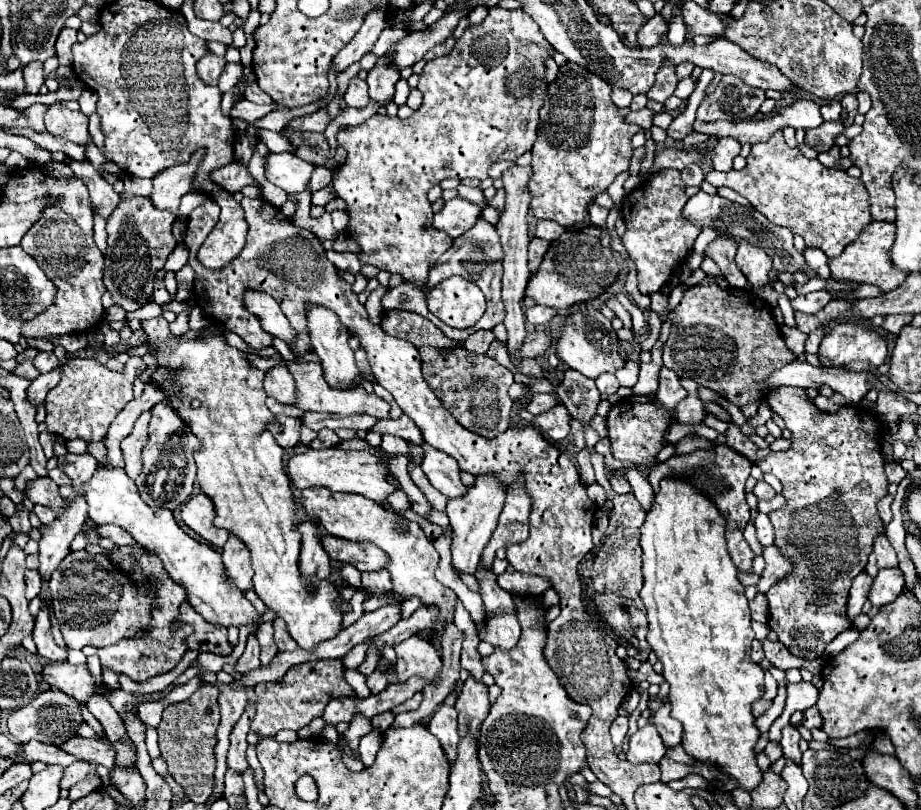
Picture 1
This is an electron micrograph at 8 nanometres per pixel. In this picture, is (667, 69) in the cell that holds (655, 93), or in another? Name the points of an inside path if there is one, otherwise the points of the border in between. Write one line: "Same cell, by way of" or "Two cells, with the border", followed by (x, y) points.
Same cell, by way of (660, 81)

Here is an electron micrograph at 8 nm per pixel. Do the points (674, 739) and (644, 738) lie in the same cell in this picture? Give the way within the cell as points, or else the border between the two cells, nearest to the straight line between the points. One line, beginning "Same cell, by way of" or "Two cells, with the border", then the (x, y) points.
Two cells, with the border (667, 701), (662, 707), (659, 707), (654, 714), (655, 727), (658, 729), (658, 734), (660, 735), (660, 738), (662, 738), (664, 746), (667, 749)

